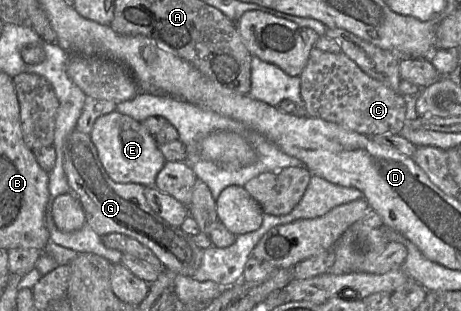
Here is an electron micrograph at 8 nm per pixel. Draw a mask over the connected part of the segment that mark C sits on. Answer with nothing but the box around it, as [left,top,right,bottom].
[299,46,407,135]

